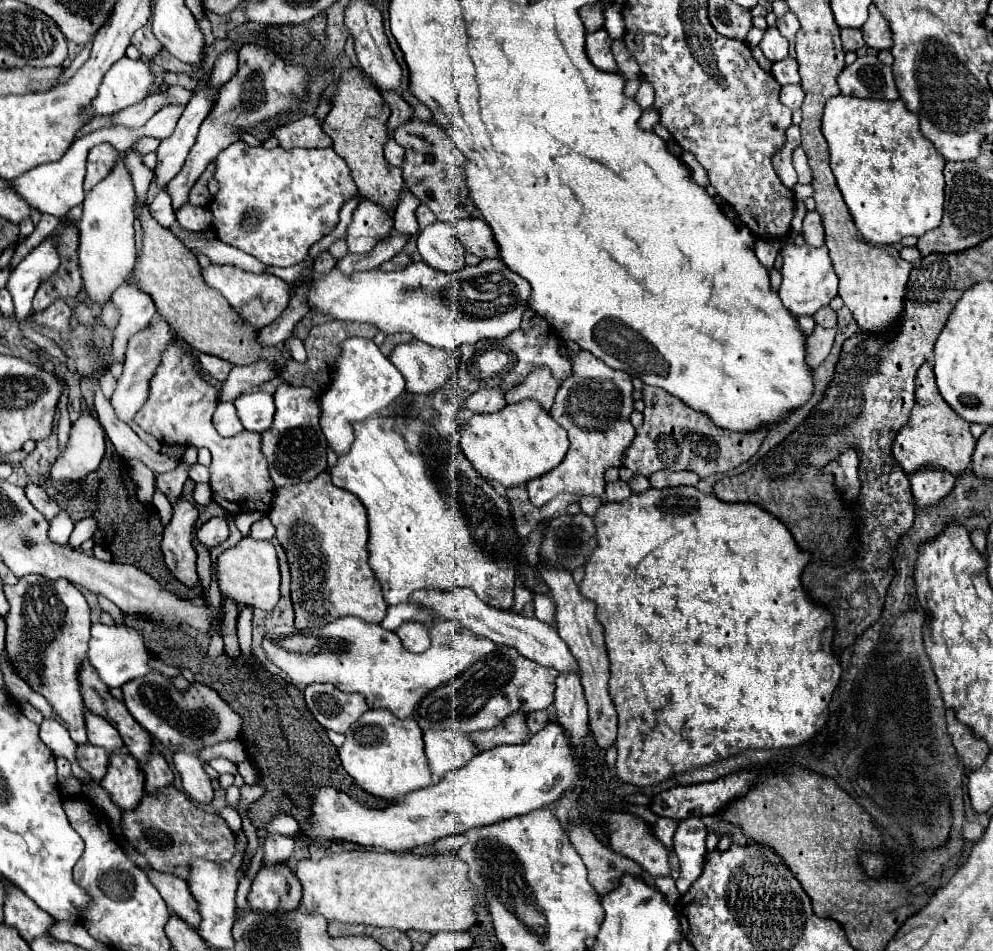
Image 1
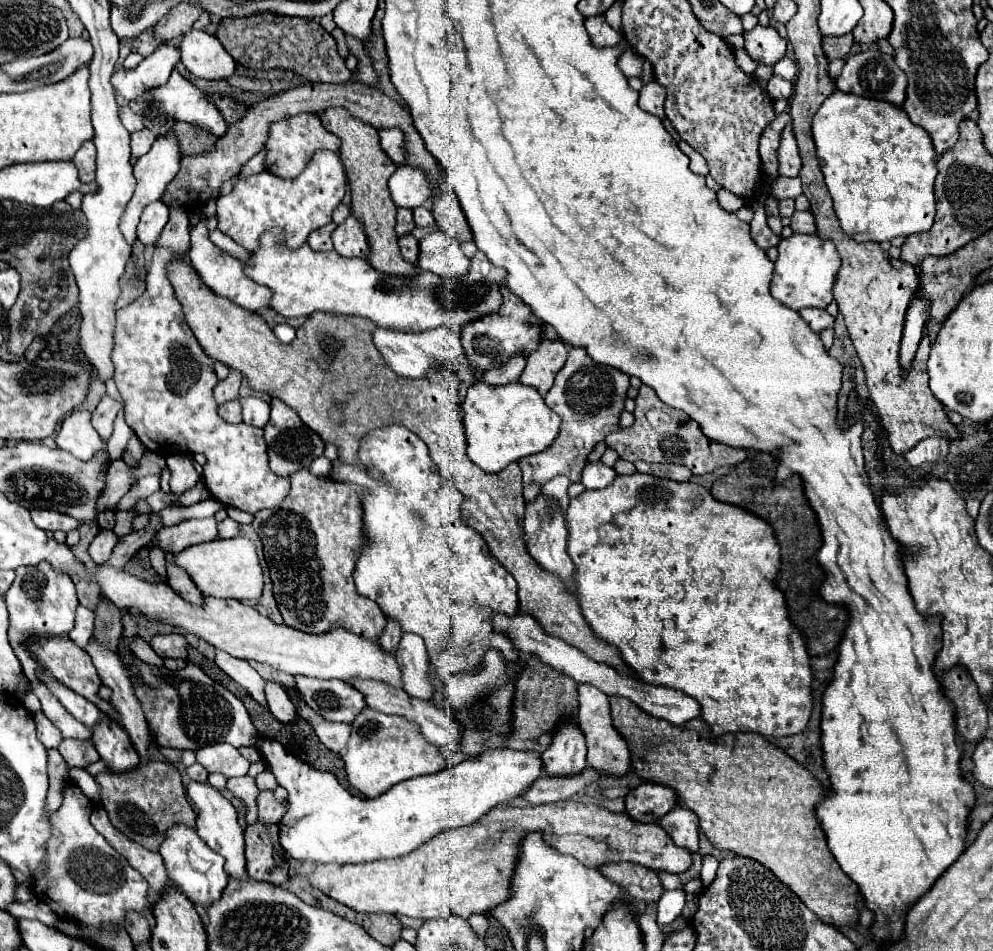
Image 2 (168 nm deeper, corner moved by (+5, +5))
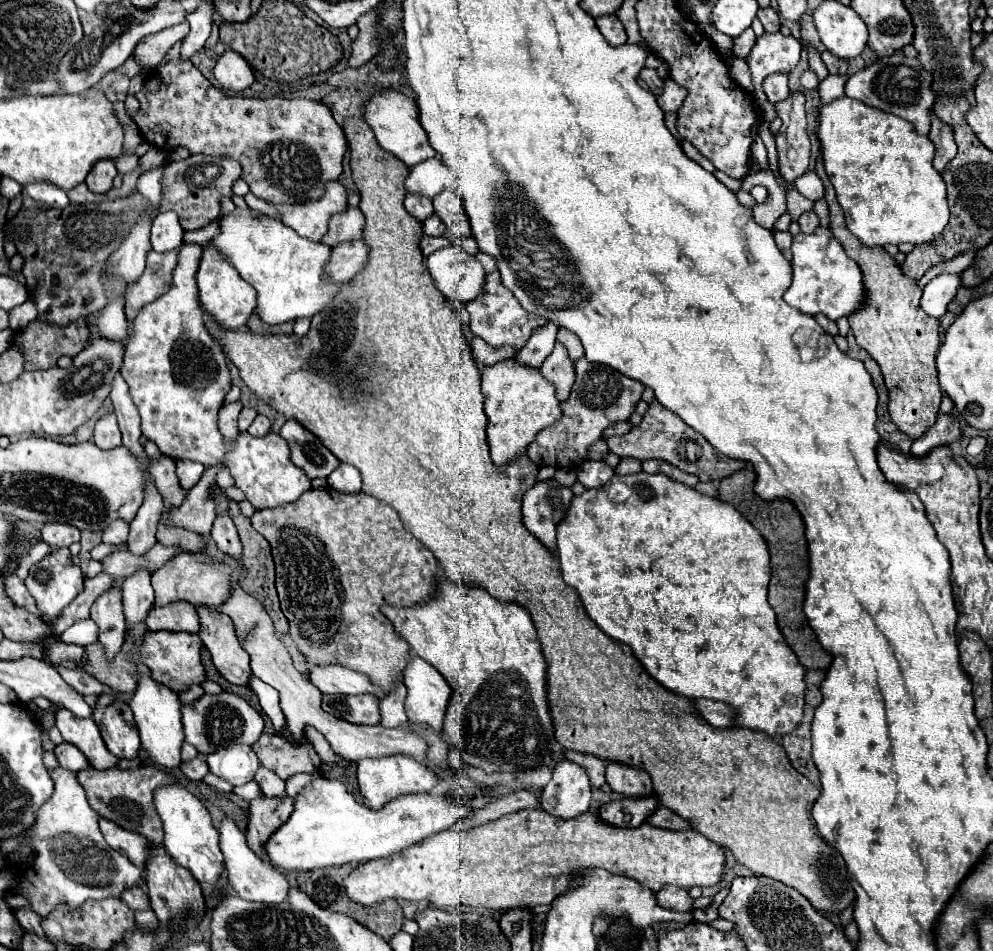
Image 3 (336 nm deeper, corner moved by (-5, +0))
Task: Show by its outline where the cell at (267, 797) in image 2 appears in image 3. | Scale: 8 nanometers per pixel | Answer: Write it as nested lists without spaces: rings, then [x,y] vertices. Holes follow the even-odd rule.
[[[260,766],[260,770],[256,772],[256,782],[262,788],[262,794],[268,798],[286,798],[286,790],[284,790],[284,780],[280,776],[276,776],[272,770],[266,770]]]

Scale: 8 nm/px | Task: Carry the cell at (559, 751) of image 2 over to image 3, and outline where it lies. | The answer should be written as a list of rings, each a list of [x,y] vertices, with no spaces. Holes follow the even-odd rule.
[[[562,760],[552,770],[552,780],[540,796],[542,808],[562,818],[574,818],[590,806],[590,780],[580,764]]]

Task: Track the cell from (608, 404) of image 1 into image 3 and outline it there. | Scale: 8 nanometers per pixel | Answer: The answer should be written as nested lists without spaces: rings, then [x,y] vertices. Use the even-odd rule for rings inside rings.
[[[580,358],[576,364],[576,382],[572,386],[570,398],[564,400],[562,420],[552,428],[546,428],[536,436],[532,446],[528,446],[528,458],[538,466],[556,466],[556,468],[576,468],[588,460],[588,448],[602,440],[602,434],[608,426],[614,426],[622,420],[628,420],[636,408],[636,402],[642,396],[644,384],[636,382],[612,368],[592,364],[586,358]]]

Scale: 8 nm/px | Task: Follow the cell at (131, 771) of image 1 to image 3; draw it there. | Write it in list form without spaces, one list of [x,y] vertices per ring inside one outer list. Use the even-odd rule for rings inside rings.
[[[100,696],[92,720],[98,724],[104,744],[114,756],[126,760],[138,758],[140,736],[128,704],[112,700],[112,696]]]

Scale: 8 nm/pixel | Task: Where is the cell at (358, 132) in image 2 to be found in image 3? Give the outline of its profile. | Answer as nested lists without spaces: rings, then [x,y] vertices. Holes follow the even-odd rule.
[[[348,116],[344,118],[342,130],[346,134],[346,140],[350,144],[350,166],[352,166],[352,178],[354,184],[360,190],[360,210],[364,212],[366,218],[366,226],[364,226],[364,242],[370,246],[370,258],[366,264],[366,270],[360,272],[360,276],[356,276],[354,280],[348,282],[348,288],[344,288],[344,292],[340,292],[340,296],[336,296],[336,300],[324,308],[324,312],[318,312],[312,318],[312,326],[310,332],[302,338],[290,334],[256,334],[250,332],[248,328],[240,328],[240,330],[228,330],[222,328],[220,324],[214,326],[214,320],[208,316],[206,318],[206,326],[212,332],[212,336],[216,338],[216,342],[220,344],[224,356],[228,360],[232,360],[232,364],[240,370],[242,380],[246,382],[246,386],[266,404],[270,404],[272,408],[276,408],[278,412],[282,412],[286,418],[294,418],[298,420],[304,428],[308,428],[316,438],[320,438],[320,442],[324,442],[334,454],[336,458],[340,458],[340,462],[352,464],[362,472],[362,490],[384,500],[386,504],[390,504],[398,514],[400,520],[404,524],[404,528],[418,538],[428,550],[432,550],[432,554],[436,556],[436,560],[442,564],[444,572],[448,578],[462,582],[462,584],[476,584],[486,588],[494,598],[508,602],[514,600],[518,604],[522,604],[524,608],[530,610],[532,614],[532,622],[534,628],[538,632],[538,640],[542,644],[542,654],[546,658],[546,690],[548,690],[548,710],[550,710],[550,718],[552,718],[552,726],[554,726],[554,738],[558,744],[562,744],[568,750],[578,750],[578,752],[586,752],[586,754],[594,754],[602,760],[614,760],[614,762],[624,762],[628,766],[636,766],[642,768],[650,774],[652,778],[652,786],[654,792],[660,798],[660,804],[664,804],[666,808],[670,808],[672,812],[676,812],[678,816],[686,818],[692,822],[692,828],[698,830],[702,836],[706,836],[708,840],[726,846],[734,858],[738,860],[738,864],[746,866],[748,870],[752,870],[754,874],[762,874],[768,876],[772,880],[784,882],[786,886],[796,888],[806,900],[810,900],[810,904],[818,910],[818,912],[832,912],[832,914],[840,914],[842,910],[846,910],[848,906],[854,904],[856,894],[854,888],[850,886],[848,880],[848,870],[846,864],[840,856],[840,852],[836,848],[832,848],[832,874],[830,874],[830,844],[820,836],[816,822],[812,818],[812,806],[820,796],[818,786],[814,786],[808,778],[804,778],[800,772],[796,772],[796,768],[790,764],[784,748],[780,744],[776,744],[768,734],[764,732],[754,732],[754,730],[744,730],[744,732],[736,732],[734,728],[712,728],[708,726],[708,722],[704,722],[692,708],[692,700],[672,694],[668,692],[662,684],[658,684],[656,680],[652,680],[652,676],[648,676],[648,672],[642,668],[642,664],[636,660],[636,656],[632,654],[632,650],[606,636],[586,614],[580,596],[574,592],[574,588],[570,588],[560,574],[560,564],[558,564],[558,556],[554,556],[552,552],[548,552],[548,548],[544,548],[540,544],[540,540],[536,540],[536,536],[522,524],[522,498],[524,494],[536,484],[536,476],[538,470],[536,464],[532,464],[528,460],[528,456],[520,456],[518,460],[514,460],[514,464],[510,464],[504,470],[498,470],[492,466],[490,460],[490,452],[488,452],[488,444],[486,444],[486,414],[482,410],[482,392],[480,392],[480,370],[476,368],[476,362],[472,360],[472,354],[468,352],[468,340],[462,334],[462,322],[458,318],[458,314],[454,312],[454,308],[450,306],[448,298],[434,286],[434,280],[426,268],[424,256],[418,248],[418,242],[422,238],[422,224],[416,222],[416,218],[412,218],[406,210],[404,210],[404,178],[408,176],[408,166],[404,162],[400,162],[396,156],[392,156],[390,152],[386,152],[372,128],[364,122],[364,118],[356,118],[356,116]],[[388,362],[388,392],[386,392],[386,384],[384,384],[384,364]]]

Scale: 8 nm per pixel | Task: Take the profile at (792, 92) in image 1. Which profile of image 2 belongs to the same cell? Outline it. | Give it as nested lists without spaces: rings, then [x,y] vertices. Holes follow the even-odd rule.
[[[772,75],[772,79],[768,81],[768,93],[772,99],[788,99],[792,97],[792,85],[790,81]]]

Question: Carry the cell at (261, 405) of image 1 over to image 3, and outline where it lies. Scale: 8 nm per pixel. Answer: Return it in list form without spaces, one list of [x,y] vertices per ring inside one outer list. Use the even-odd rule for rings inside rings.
[[[258,414],[258,416],[256,416],[256,420],[252,422],[252,426],[248,428],[248,432],[250,432],[252,436],[266,436],[266,434],[270,432],[270,426],[272,426],[270,418],[268,418],[268,416]]]

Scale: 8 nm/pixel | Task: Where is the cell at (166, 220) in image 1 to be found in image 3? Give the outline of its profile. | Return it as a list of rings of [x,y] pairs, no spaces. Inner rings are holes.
[[[160,212],[152,222],[152,250],[156,252],[170,252],[182,244],[184,230],[180,228],[176,212]]]

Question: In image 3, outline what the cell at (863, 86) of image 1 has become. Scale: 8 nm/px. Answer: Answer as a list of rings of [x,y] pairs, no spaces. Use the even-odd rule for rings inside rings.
[[[896,52],[894,56],[880,58],[874,64],[858,70],[854,76],[848,78],[844,90],[850,98],[862,100],[864,104],[870,104],[912,122],[918,134],[928,134],[928,108],[932,108],[934,104],[930,84],[930,72],[924,72],[916,58],[906,58],[902,52]]]

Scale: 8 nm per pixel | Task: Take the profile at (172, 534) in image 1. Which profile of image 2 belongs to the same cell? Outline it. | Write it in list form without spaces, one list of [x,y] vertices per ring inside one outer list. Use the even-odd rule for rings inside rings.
[[[166,553],[166,565],[168,565],[168,585],[174,589],[174,593],[178,593],[182,599],[186,599],[188,603],[202,603],[202,593],[198,591],[198,587],[192,583],[192,579],[188,577],[188,573],[184,569],[178,569],[172,563],[172,553]]]

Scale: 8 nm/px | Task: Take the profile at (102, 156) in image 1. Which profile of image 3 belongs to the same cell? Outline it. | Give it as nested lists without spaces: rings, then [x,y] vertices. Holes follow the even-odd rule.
[[[98,160],[90,174],[86,176],[86,186],[90,188],[90,192],[96,192],[96,194],[102,194],[102,192],[108,192],[112,188],[112,178],[118,174],[116,166],[114,166],[114,160]]]

